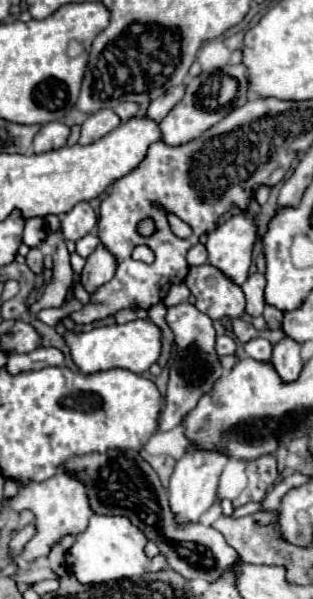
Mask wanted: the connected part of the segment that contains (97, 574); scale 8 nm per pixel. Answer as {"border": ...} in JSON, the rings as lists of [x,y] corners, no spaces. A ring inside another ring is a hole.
{"border":[[[92,515],[84,533],[80,533],[74,545],[66,551],[66,567],[72,571],[80,583],[104,583],[116,579],[130,579],[142,575],[148,567],[148,559],[144,555],[146,539],[128,523],[124,517],[108,517],[108,515]]]}

